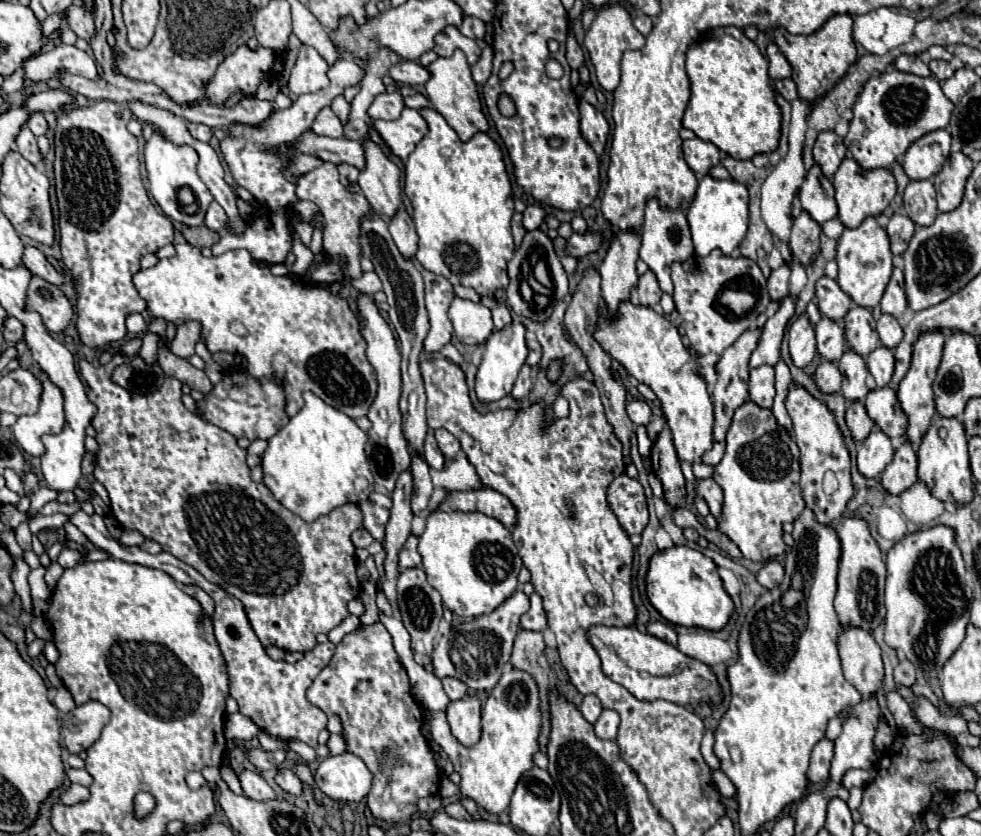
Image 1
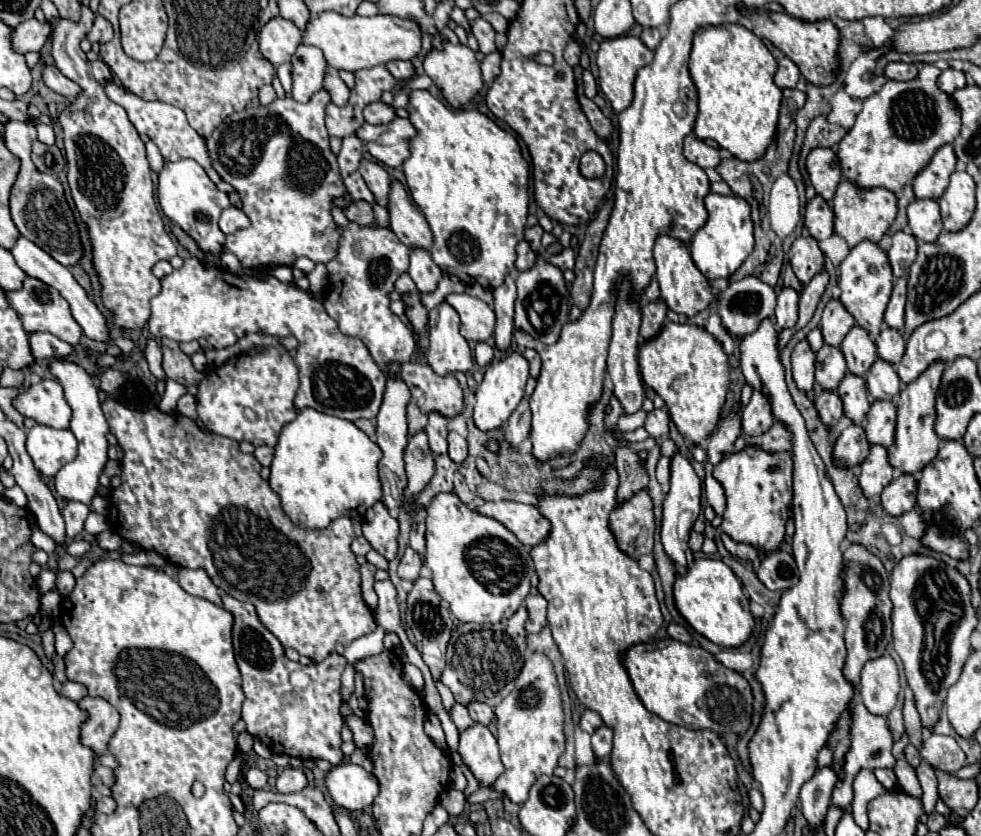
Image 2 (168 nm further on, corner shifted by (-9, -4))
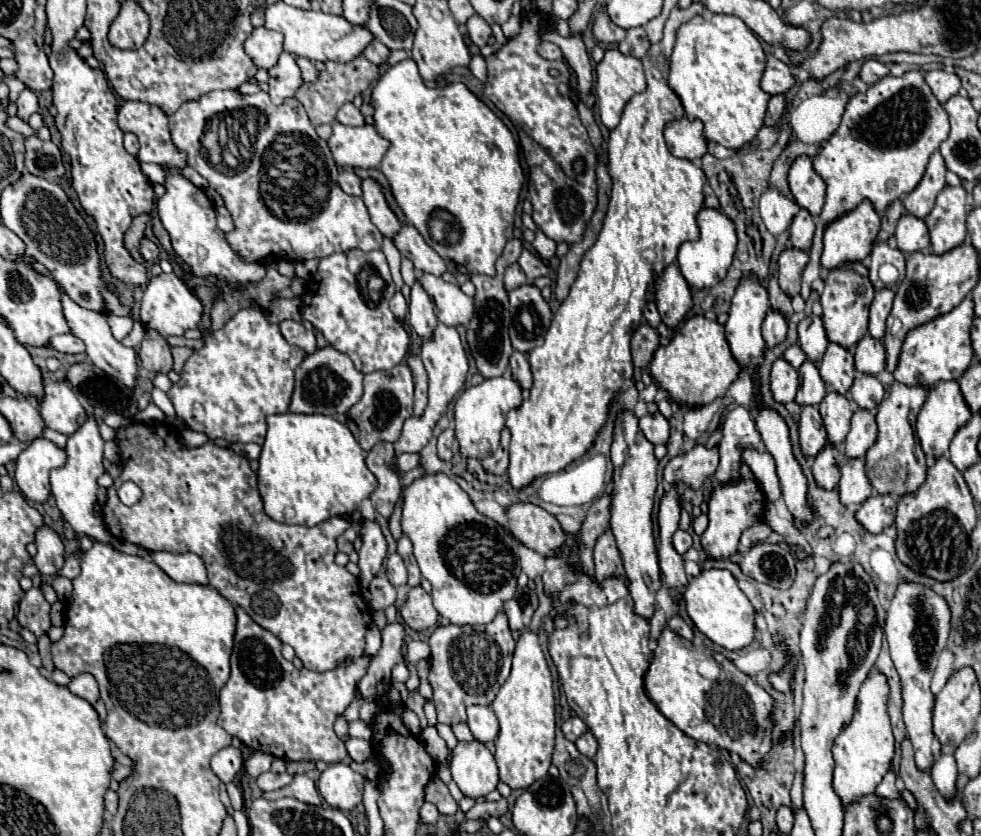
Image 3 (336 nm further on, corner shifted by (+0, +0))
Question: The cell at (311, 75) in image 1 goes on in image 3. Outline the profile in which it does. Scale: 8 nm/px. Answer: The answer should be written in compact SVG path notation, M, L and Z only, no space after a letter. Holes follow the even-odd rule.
M282 53L278 63L268 69L268 95L272 103L282 103L284 99L292 97L296 93L296 87L300 87L300 69L296 67L294 55Z

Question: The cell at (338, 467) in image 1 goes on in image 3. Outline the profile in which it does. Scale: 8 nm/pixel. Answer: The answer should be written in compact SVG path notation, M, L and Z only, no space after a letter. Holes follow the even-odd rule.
M270 415L268 419L268 433L260 453L260 467L258 467L258 491L264 501L264 511L278 523L286 525L304 525L314 527L330 517L346 517L354 521L358 519L360 503L370 497L376 489L376 477L368 471L364 463L364 451L356 443L354 435L348 431L346 425L334 421L328 415Z

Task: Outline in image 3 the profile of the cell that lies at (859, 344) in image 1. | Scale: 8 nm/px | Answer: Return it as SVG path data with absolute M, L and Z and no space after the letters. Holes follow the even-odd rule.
M834 343L828 345L828 351L818 369L820 379L824 381L828 391L836 391L840 395L846 395L850 391L856 373L850 351L844 351L844 347L836 347Z

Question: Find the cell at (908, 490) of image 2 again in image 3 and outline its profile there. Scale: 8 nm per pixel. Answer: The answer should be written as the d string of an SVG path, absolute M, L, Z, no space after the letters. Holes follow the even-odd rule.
M872 495L862 503L856 511L856 521L870 531L872 535L882 533L888 525L894 523L894 513L896 513L896 499L892 495Z

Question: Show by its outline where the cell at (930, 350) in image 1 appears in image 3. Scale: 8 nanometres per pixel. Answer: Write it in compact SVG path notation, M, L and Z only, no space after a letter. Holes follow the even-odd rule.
M892 383L884 401L876 413L878 439L866 453L866 477L870 485L880 495L906 495L914 493L926 479L926 457L922 447L918 447L914 435L916 415L926 401L924 387L904 387L904 383Z

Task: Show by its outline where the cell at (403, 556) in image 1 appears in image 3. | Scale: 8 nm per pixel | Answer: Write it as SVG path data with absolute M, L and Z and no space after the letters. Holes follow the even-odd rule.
M392 553L388 557L388 563L386 563L386 577L392 585L404 585L406 579L408 579L408 573L406 573L406 565L402 561L402 557L398 553Z

